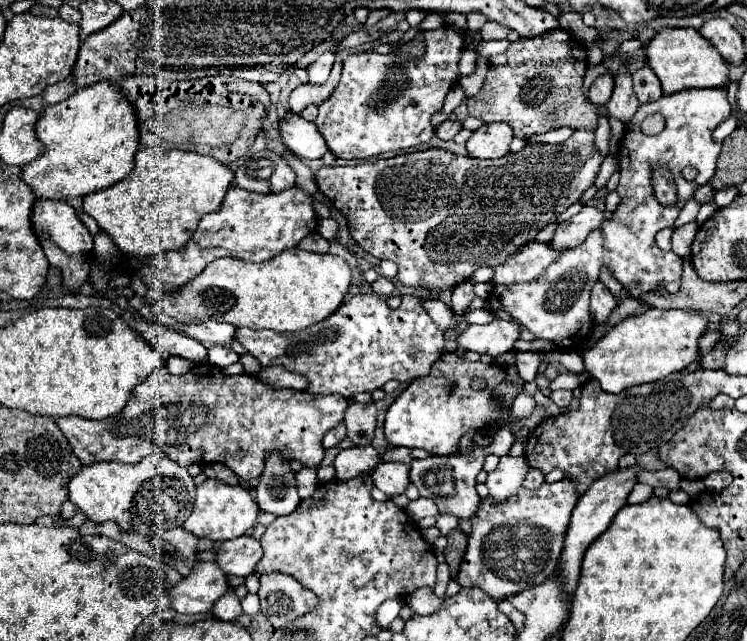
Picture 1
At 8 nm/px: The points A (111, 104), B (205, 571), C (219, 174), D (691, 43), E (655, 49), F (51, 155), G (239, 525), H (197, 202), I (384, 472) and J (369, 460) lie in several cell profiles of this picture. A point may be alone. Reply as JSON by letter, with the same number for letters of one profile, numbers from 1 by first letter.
{"A":1,"B":2,"C":3,"D":4,"E":4,"F":1,"G":5,"H":3,"I":6,"J":7}

